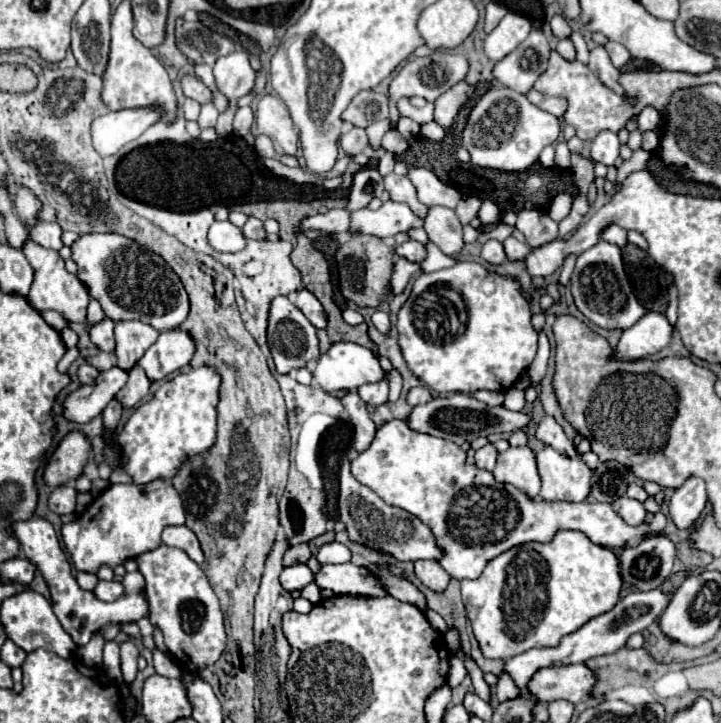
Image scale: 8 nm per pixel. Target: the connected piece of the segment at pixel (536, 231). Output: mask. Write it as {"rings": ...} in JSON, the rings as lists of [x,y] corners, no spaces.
{"rings":[[[531,209],[531,211],[521,211],[517,215],[517,225],[515,225],[527,239],[531,247],[539,247],[547,241],[553,241],[557,237],[557,223],[543,211]]]}

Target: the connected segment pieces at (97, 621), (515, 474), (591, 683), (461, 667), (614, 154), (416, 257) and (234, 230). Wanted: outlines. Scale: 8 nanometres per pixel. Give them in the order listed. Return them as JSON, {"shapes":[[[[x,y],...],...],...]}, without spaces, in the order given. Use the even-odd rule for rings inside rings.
{"shapes":[[[[33,517],[29,521],[19,521],[13,525],[13,531],[21,543],[21,549],[25,553],[25,557],[37,567],[37,571],[43,575],[47,587],[49,587],[49,593],[51,593],[51,605],[53,605],[53,611],[59,619],[59,623],[63,625],[63,629],[71,635],[73,643],[77,647],[83,647],[89,643],[89,639],[101,631],[101,627],[105,625],[123,625],[123,623],[129,623],[129,621],[139,621],[141,617],[147,615],[147,599],[143,595],[143,589],[145,589],[145,583],[143,583],[143,577],[135,571],[135,573],[127,573],[127,575],[133,575],[133,585],[129,583],[131,579],[125,575],[123,579],[123,585],[125,585],[125,595],[123,599],[117,599],[113,603],[107,603],[107,601],[101,601],[95,597],[93,591],[83,591],[71,569],[69,569],[69,559],[67,555],[63,553],[63,549],[59,547],[59,539],[57,539],[57,533],[53,529],[53,525],[45,519],[39,519],[39,517]]],[[[509,447],[509,451],[499,453],[493,475],[501,483],[519,487],[531,499],[539,495],[541,481],[535,467],[535,455],[529,447]]],[[[567,665],[539,669],[527,687],[541,703],[557,699],[579,703],[591,697],[595,685],[597,675],[587,665]]],[[[451,657],[451,669],[449,669],[449,675],[447,675],[447,685],[451,689],[455,689],[457,685],[461,685],[461,681],[465,679],[467,675],[467,669],[465,669],[465,663],[459,659],[459,657]]],[[[601,131],[593,139],[591,159],[595,163],[603,163],[603,165],[611,167],[617,157],[619,157],[619,139],[617,139],[617,135],[611,133],[611,131]]],[[[413,239],[407,241],[407,243],[403,243],[403,245],[397,245],[395,253],[401,255],[401,257],[405,257],[405,259],[409,259],[409,261],[415,261],[415,263],[425,261],[425,257],[427,257],[427,249],[421,243],[413,241]]],[[[215,221],[209,227],[209,243],[215,251],[237,253],[245,247],[245,235],[231,221]]]]}

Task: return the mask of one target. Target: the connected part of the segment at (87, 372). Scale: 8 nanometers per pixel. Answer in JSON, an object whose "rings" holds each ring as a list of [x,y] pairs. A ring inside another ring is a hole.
{"rings":[[[81,365],[77,375],[83,385],[91,385],[91,383],[95,383],[95,377],[99,377],[99,371],[93,365]]]}

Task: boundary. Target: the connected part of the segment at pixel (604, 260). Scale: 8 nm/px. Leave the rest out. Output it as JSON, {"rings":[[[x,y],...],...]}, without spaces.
{"rings":[[[599,241],[595,247],[583,251],[577,257],[575,271],[571,277],[571,289],[573,289],[573,299],[575,299],[577,309],[591,323],[603,329],[629,329],[645,315],[645,309],[633,295],[631,285],[625,277],[621,249],[607,241]]]}

